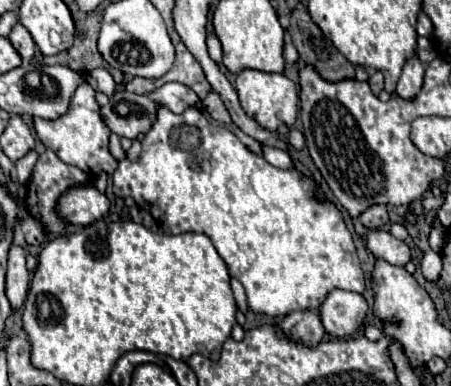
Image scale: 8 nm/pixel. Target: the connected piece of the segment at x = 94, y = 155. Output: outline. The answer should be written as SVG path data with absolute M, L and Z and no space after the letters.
M82 83L76 89L76 95L70 103L70 111L66 115L58 117L54 121L46 121L46 119L36 117L34 119L34 129L40 137L40 141L48 149L52 149L64 163L76 165L90 175L96 175L100 171L112 173L118 167L118 161L112 157L112 153L108 149L110 129L106 127L106 123L100 117L100 107L96 103L96 91L88 83Z

